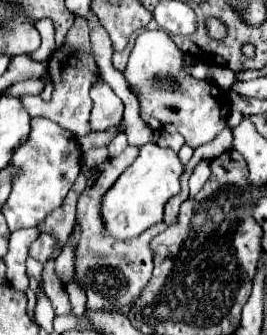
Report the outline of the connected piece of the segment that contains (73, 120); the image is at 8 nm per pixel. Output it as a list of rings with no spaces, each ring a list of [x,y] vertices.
[[[76,18],[74,26],[68,30],[66,46],[62,50],[74,52],[74,54],[66,60],[66,66],[62,66],[60,74],[50,74],[50,80],[54,84],[52,100],[44,102],[42,98],[22,96],[22,104],[24,104],[26,112],[30,114],[30,118],[34,118],[34,116],[50,118],[50,120],[58,122],[62,128],[70,130],[76,138],[80,138],[80,136],[86,136],[92,132],[92,128],[90,128],[92,102],[90,102],[88,94],[90,94],[90,86],[98,80],[98,68],[96,68],[96,62],[90,54],[90,30],[88,30],[88,22],[84,18]]]

